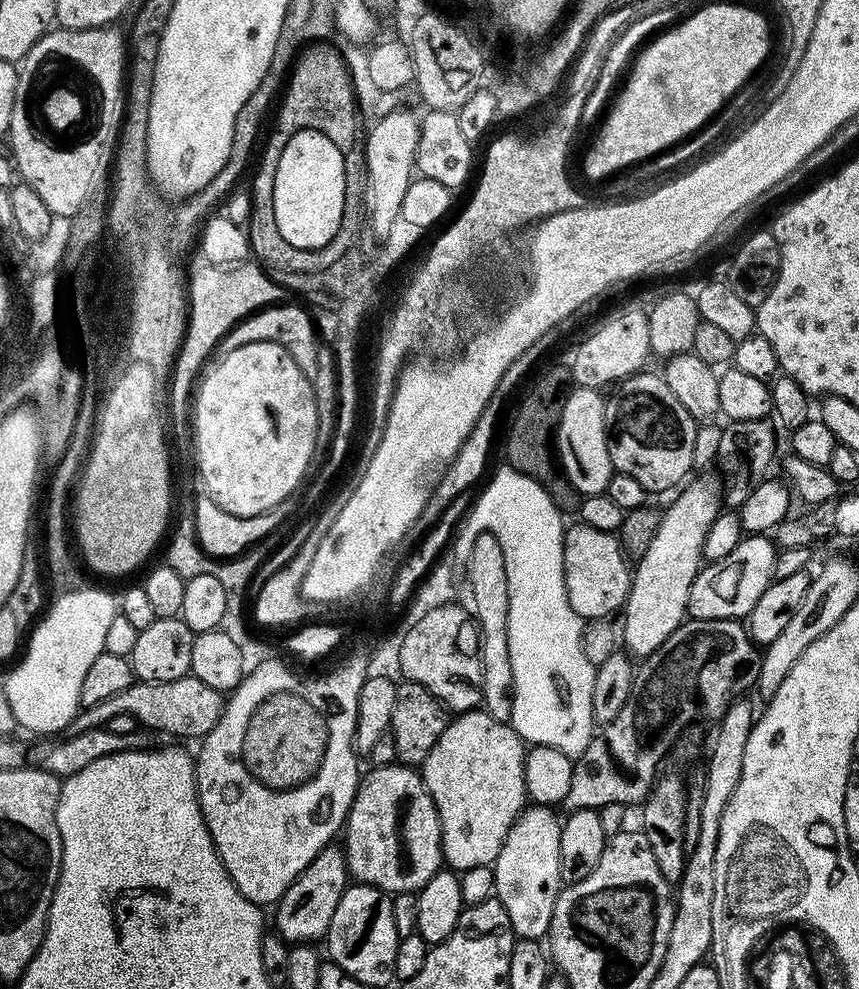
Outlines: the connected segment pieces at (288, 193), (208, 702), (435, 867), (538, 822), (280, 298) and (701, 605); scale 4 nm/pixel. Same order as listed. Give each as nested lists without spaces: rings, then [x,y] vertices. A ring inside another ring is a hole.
[[[302,130],[286,142],[274,182],[274,222],[291,246],[318,249],[332,244],[338,234],[344,209],[344,163],[342,154],[326,134]]]
[[[191,674],[175,679],[174,682],[142,683],[133,681],[126,690],[97,706],[81,709],[67,726],[67,735],[85,733],[86,730],[105,727],[109,720],[126,714],[135,718],[137,723],[149,731],[180,738],[202,738],[219,722],[225,699],[223,693],[214,690],[204,682],[199,682]]]
[[[399,762],[390,766],[382,766],[381,768],[369,767],[367,771],[361,775],[360,785],[356,787],[356,796],[352,799],[352,805],[348,811],[347,821],[342,829],[342,847],[344,849],[344,857],[348,863],[348,874],[353,881],[361,884],[372,884],[382,891],[395,894],[397,892],[414,892],[419,893],[420,889],[426,886],[426,882],[430,882],[430,878],[434,878],[436,872],[442,868],[442,853],[440,850],[440,819],[438,818],[438,810],[434,806],[434,802],[430,798],[430,794],[424,785],[423,775],[415,767],[405,766]]]
[[[528,806],[521,812],[514,826],[506,834],[506,842],[498,854],[495,899],[502,902],[506,914],[510,914],[510,926],[522,940],[543,941],[554,914],[556,900],[560,896],[561,883],[558,870],[560,857],[561,821],[551,807]]]
[[[243,262],[229,267],[201,267],[190,276],[190,315],[187,317],[183,344],[174,363],[180,372],[180,380],[192,380],[192,376],[196,376],[196,368],[200,368],[200,360],[204,360],[208,352],[223,352],[225,341],[237,329],[244,328],[257,316],[263,316],[270,305],[287,301],[290,296],[288,289],[277,283],[256,262]]]
[[[748,534],[726,558],[705,563],[690,586],[688,616],[693,620],[740,620],[751,617],[754,602],[772,583],[777,547],[764,534]]]

